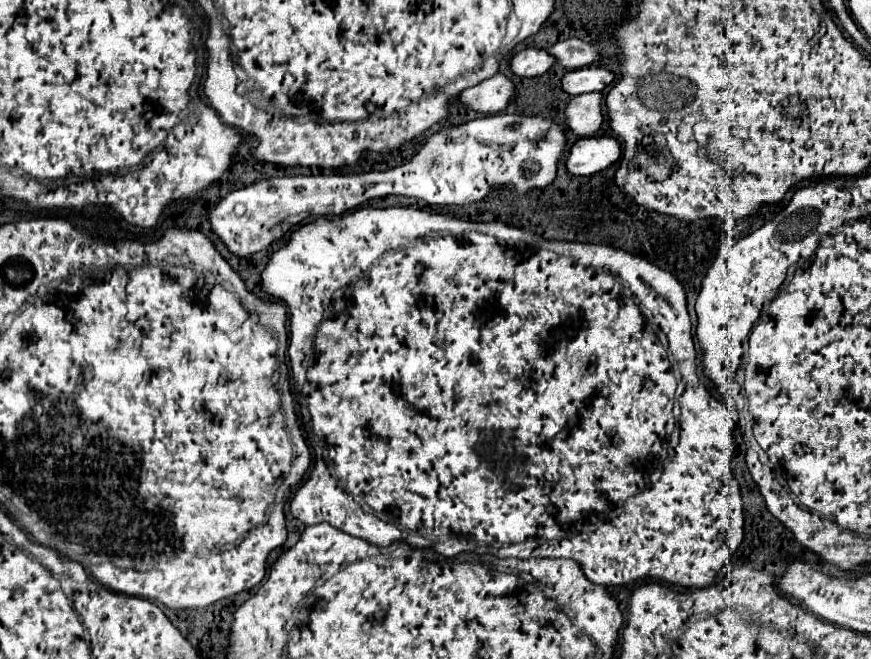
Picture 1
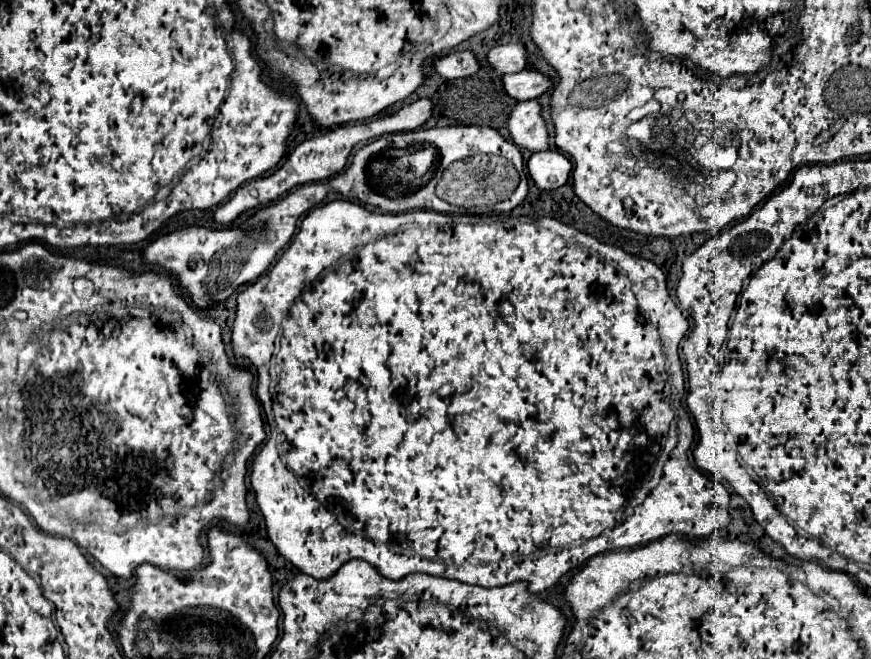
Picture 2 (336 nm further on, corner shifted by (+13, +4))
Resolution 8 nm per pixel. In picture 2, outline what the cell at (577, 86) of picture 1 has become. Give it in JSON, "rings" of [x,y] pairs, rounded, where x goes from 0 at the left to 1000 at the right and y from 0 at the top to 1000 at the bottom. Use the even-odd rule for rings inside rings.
{"rings":[[[600,106],[577,115],[577,127],[582,143],[591,152],[612,152],[626,143],[635,131],[635,121],[619,106]]]}

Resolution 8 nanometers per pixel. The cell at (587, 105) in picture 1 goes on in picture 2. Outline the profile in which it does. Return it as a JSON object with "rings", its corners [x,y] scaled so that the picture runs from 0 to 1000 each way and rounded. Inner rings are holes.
{"rings":[[[617,152],[596,155],[587,167],[582,197],[594,222],[600,222],[610,231],[630,225],[630,194]]]}

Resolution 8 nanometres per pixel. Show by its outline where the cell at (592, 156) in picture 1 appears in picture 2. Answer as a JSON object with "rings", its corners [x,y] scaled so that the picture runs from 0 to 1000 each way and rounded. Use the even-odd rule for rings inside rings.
{"rings":[[[637,228],[612,231],[605,246],[605,255],[621,288],[637,288],[646,282],[656,264],[656,246]]]}

